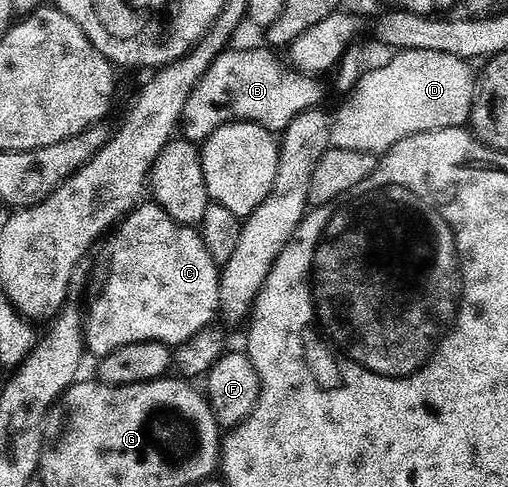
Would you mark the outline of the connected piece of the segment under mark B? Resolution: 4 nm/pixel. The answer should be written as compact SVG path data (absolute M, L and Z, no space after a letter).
M230 48L214 61L212 68L208 68L208 72L199 80L182 113L180 130L181 133L186 133L183 134L185 141L205 143L221 126L235 120L254 122L265 130L281 132L288 128L288 124L292 124L292 120L296 120L296 116L300 116L305 110L315 109L321 103L318 101L322 98L322 90L314 83L317 81L313 77L284 70L269 53L274 55L266 48Z

